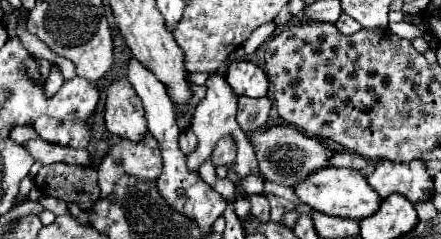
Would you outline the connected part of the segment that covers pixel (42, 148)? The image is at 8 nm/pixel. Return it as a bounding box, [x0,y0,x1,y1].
[23,138,91,166]

